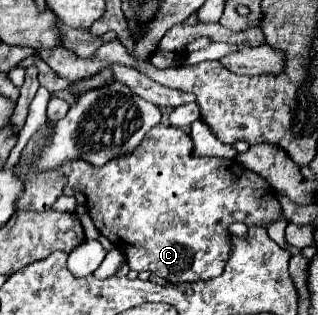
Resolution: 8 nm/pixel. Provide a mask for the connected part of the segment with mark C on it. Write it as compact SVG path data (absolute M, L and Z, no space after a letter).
M162 124L146 136L142 150L114 158L100 168L90 166L88 162L70 162L70 166L62 166L62 170L50 170L50 174L26 178L26 190L18 200L18 210L50 210L62 196L64 188L80 190L86 196L86 208L94 226L114 242L116 248L124 248L130 270L148 270L168 282L210 280L222 274L230 258L230 224L242 222L246 226L268 228L282 218L282 206L272 186L260 174L242 168L236 160L196 156L192 140L182 128L166 128Z

